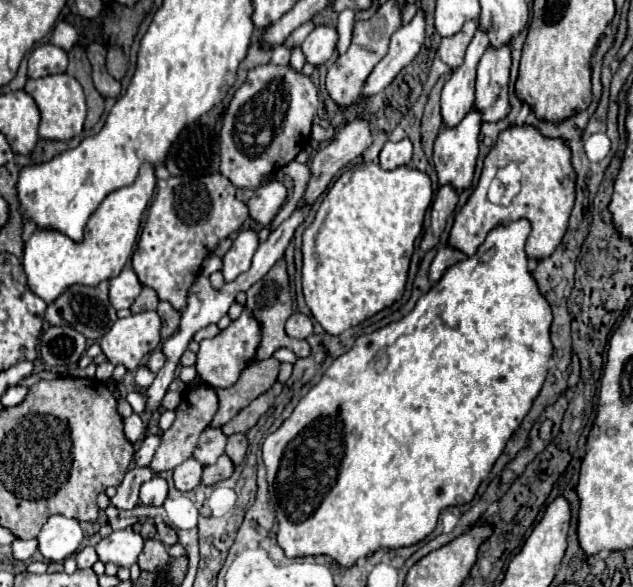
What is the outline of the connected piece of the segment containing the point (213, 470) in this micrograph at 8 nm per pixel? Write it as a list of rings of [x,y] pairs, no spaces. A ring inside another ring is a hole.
[[[222,454],[214,464],[210,464],[210,466],[204,468],[202,484],[216,484],[216,482],[220,482],[224,478],[230,478],[232,472],[234,472],[232,460],[226,454]]]

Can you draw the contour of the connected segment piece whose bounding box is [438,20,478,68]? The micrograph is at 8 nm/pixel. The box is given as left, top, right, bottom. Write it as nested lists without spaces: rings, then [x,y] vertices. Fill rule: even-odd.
[[[466,22],[462,26],[462,30],[454,36],[448,36],[448,38],[442,38],[440,46],[438,46],[438,56],[444,64],[448,64],[450,68],[458,68],[464,60],[464,52],[466,52],[466,46],[470,44],[474,32],[476,32],[476,22]]]

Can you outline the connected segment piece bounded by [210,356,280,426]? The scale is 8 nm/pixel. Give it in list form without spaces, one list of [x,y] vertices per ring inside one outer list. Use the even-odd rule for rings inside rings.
[[[274,356],[266,360],[256,360],[248,368],[244,368],[234,386],[216,390],[220,398],[220,408],[210,424],[224,426],[228,420],[232,420],[232,416],[236,416],[244,406],[260,396],[260,392],[266,392],[276,382],[278,368],[280,362]]]

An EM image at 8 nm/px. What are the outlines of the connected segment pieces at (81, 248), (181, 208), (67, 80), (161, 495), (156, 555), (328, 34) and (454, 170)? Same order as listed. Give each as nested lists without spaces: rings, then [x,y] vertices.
[[[144,162],[134,184],[114,190],[102,200],[102,204],[90,216],[84,230],[84,238],[80,242],[74,242],[72,238],[68,238],[58,230],[36,228],[26,242],[22,258],[22,266],[32,292],[36,292],[42,300],[50,304],[72,284],[96,286],[102,280],[118,276],[128,258],[132,256],[132,248],[140,232],[142,214],[148,208],[148,202],[154,194],[154,186],[156,186],[154,164]]]
[[[220,172],[188,180],[180,176],[158,180],[156,198],[132,256],[132,268],[140,284],[154,288],[158,298],[168,300],[176,310],[184,310],[188,288],[200,274],[202,260],[220,240],[238,232],[248,216],[248,206],[236,200],[236,186]]]
[[[52,74],[44,78],[28,78],[24,90],[36,100],[42,122],[40,122],[40,136],[50,140],[70,140],[72,136],[82,132],[82,124],[86,120],[86,100],[80,82],[70,74]]]
[[[154,474],[140,488],[140,504],[160,506],[160,504],[164,504],[166,496],[168,496],[168,482],[160,474]]]
[[[150,538],[150,540],[146,540],[142,554],[138,556],[138,566],[142,570],[156,570],[156,568],[166,566],[168,560],[170,560],[168,546],[164,542],[160,542],[158,538]]]
[[[326,24],[314,28],[302,42],[302,52],[306,54],[306,62],[312,62],[316,66],[324,64],[334,54],[336,42],[338,42],[336,28]]]
[[[472,108],[458,126],[444,126],[442,132],[436,136],[434,142],[434,166],[438,172],[438,182],[452,184],[456,190],[464,190],[472,184],[478,146],[480,146],[480,126],[482,126],[482,112],[478,108]]]

